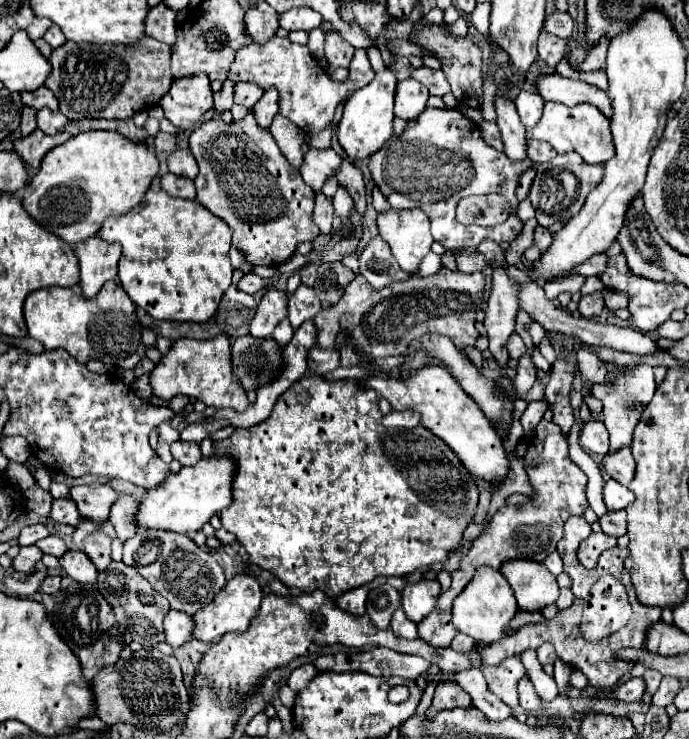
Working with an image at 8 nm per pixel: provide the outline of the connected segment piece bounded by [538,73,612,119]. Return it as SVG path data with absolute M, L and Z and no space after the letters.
M546 73L538 79L538 93L544 101L564 103L568 107L574 107L578 103L590 103L598 107L608 119L612 119L612 105L608 101L608 95L584 81L566 79L558 73Z

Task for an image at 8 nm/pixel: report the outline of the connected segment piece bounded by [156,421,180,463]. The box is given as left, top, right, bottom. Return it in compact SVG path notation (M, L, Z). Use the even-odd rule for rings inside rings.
M164 421L158 425L158 449L156 453L162 457L162 461L170 463L172 455L170 455L170 443L174 443L176 439L180 439L180 431L176 431L170 421Z

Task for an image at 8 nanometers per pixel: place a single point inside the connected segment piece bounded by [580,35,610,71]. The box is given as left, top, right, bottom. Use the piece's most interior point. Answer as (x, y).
(595, 60)

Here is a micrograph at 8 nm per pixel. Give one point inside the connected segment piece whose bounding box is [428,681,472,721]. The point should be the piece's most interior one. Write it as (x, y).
(448, 695)

